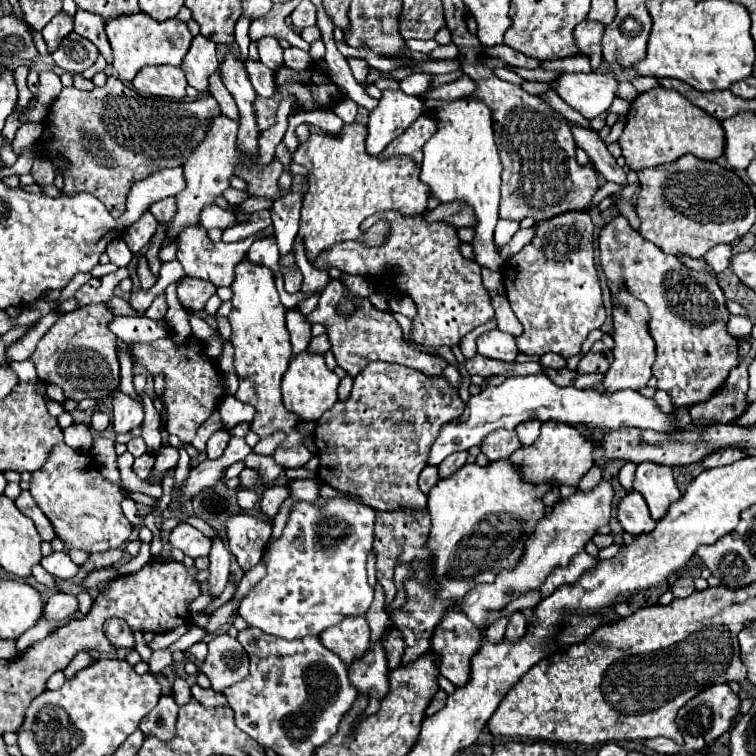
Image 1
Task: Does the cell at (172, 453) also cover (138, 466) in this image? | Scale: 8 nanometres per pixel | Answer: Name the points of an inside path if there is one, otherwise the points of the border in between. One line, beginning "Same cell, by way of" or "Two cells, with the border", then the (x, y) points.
Two cells, with the border (152, 477), (153, 467), (155, 466), (156, 461), (156, 454)

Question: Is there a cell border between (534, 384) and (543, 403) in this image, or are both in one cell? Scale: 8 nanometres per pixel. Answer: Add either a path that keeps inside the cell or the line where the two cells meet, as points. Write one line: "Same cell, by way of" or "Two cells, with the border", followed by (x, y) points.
Same cell, by way of (541, 394)

